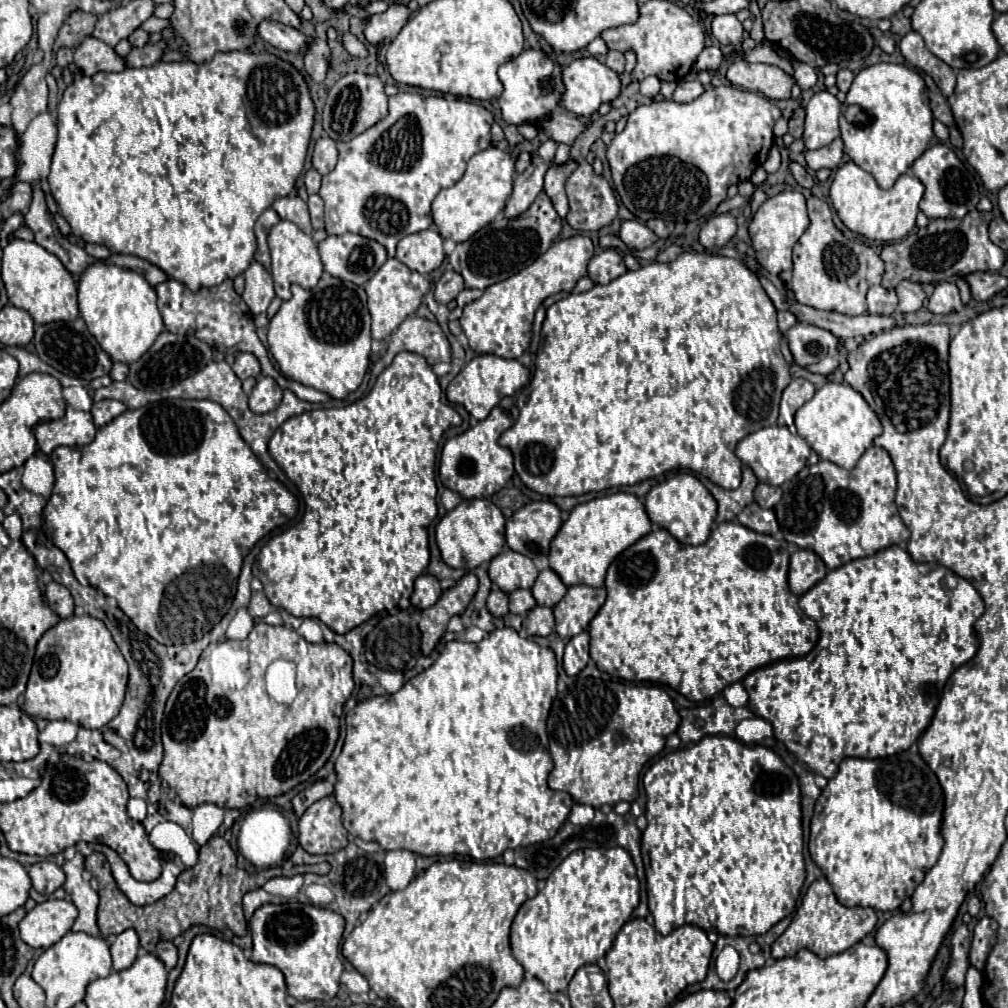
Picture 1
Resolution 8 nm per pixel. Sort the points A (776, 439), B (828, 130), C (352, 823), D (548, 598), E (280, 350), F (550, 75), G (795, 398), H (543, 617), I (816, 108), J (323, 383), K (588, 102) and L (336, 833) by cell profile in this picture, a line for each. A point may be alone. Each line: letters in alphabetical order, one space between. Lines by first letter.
A
B I
C
D
E J
F
G
H
K
L

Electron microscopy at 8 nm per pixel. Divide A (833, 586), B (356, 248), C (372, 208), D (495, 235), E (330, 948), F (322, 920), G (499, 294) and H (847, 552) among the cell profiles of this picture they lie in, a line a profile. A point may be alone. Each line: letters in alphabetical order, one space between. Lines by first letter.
A
B
C
D
E F
G
H

